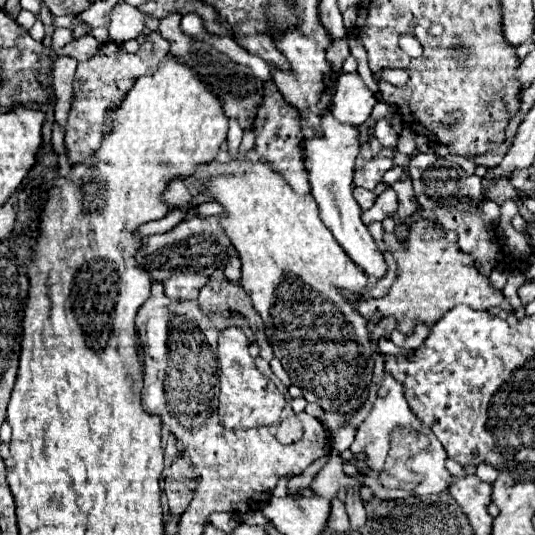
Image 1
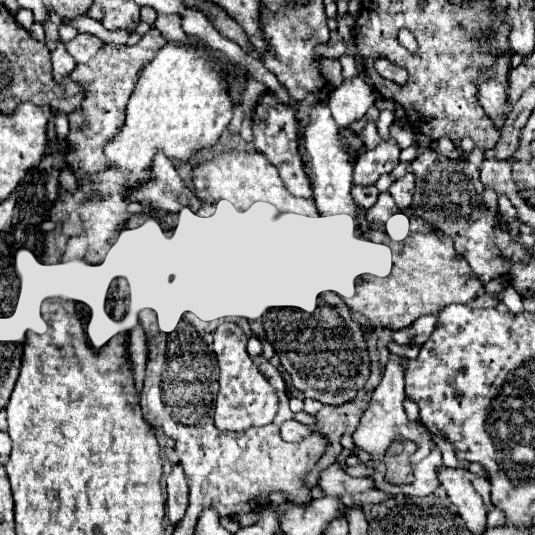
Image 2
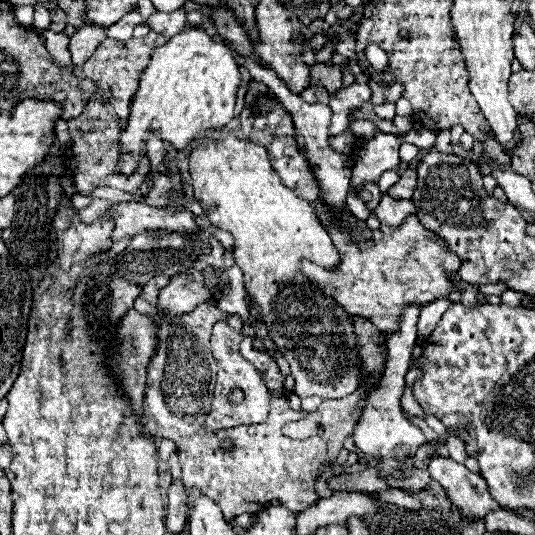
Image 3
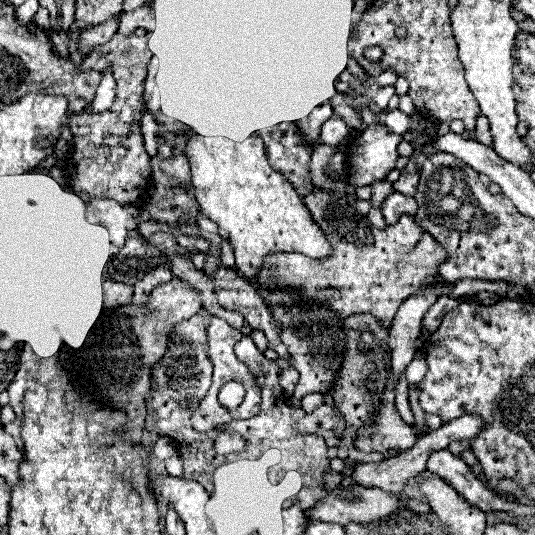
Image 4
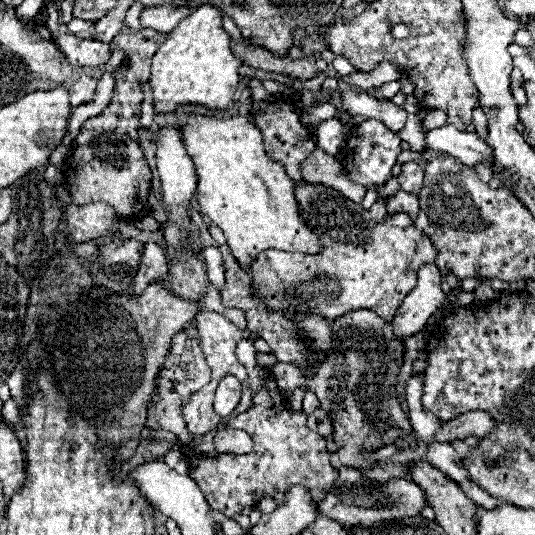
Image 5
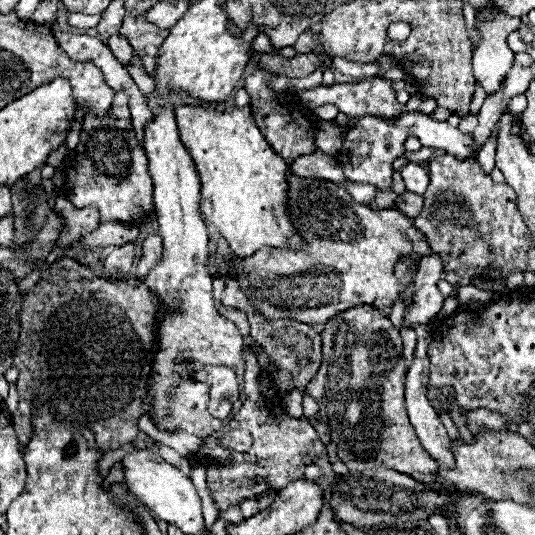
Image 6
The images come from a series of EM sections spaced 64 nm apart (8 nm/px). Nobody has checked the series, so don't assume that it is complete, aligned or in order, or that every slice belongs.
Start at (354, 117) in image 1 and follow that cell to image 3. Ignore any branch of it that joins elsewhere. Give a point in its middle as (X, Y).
(352, 97)

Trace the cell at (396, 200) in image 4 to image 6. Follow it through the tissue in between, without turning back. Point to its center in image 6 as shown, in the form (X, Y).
(411, 204)

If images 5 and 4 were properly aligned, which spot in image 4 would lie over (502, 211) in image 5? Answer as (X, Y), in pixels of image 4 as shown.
(502, 211)

